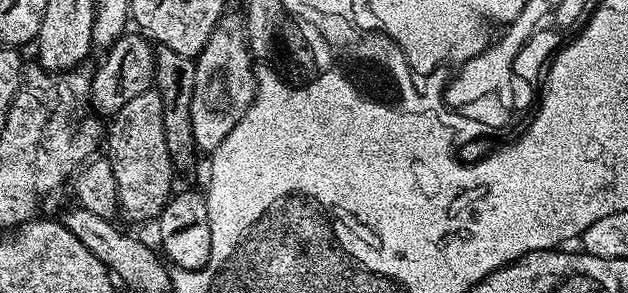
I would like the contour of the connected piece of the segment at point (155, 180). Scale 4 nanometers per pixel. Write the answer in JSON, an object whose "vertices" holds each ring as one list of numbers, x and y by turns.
{"vertices":[[151,90,142,93,138,98,133,98,126,106,122,106,120,112,115,114,112,128,110,124,110,133,106,142,108,144,107,159,112,162,114,170,114,182,116,183,116,198,118,208,121,213,125,212,132,220,148,220,159,217,160,211,168,203,173,195,172,172,174,165,172,155,168,152,168,143,164,133,164,106,159,92]]}

